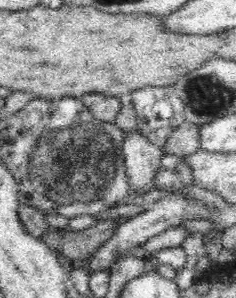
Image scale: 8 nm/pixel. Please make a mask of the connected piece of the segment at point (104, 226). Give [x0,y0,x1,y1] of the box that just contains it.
[38,219,116,260]

